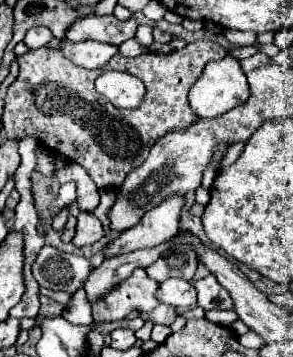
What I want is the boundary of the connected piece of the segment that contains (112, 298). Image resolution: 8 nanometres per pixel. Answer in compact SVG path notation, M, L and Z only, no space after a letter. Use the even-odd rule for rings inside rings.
M135 269L129 279L125 279L115 291L105 295L105 299L93 305L93 319L99 321L117 321L129 315L131 311L153 311L161 305L155 297L159 283L147 277L145 269Z

